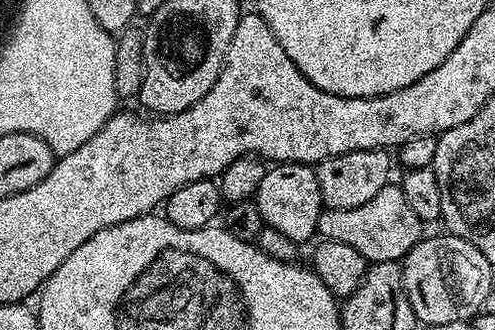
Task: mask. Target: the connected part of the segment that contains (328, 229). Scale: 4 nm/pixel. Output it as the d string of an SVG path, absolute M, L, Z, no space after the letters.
M389 184L373 196L373 200L365 200L358 208L341 208L340 210L324 209L319 217L318 233L326 241L349 244L349 248L357 248L361 256L373 262L399 262L424 237L425 224L413 212L409 200L405 200L402 185Z

